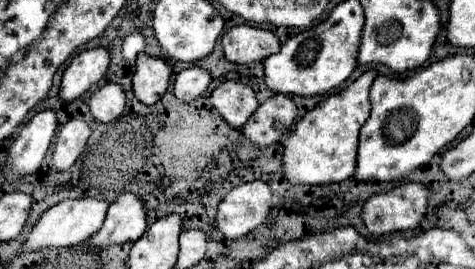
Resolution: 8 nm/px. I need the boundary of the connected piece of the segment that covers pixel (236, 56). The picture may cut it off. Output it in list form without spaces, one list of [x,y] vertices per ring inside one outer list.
[[[248,24],[230,28],[222,38],[224,54],[230,62],[248,64],[254,60],[264,60],[280,50],[280,40],[274,32],[254,28]]]

